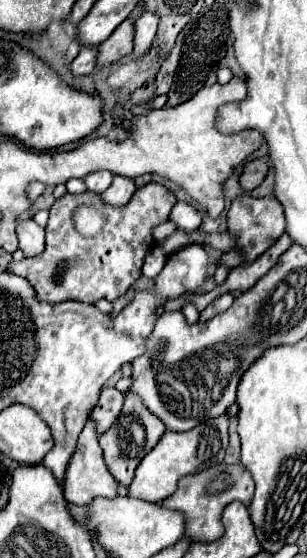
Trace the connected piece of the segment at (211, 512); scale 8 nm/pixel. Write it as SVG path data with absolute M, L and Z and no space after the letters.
M218 464L218 466L212 466L198 474L180 478L176 492L172 496L164 498L164 502L160 502L160 504L164 508L178 510L184 514L184 536L188 540L212 542L212 540L218 540L224 532L222 522L220 522L220 514L222 514L224 506L234 500L250 506L252 496L254 496L254 480L252 480L250 472L242 468L242 464L234 464L234 466Z

